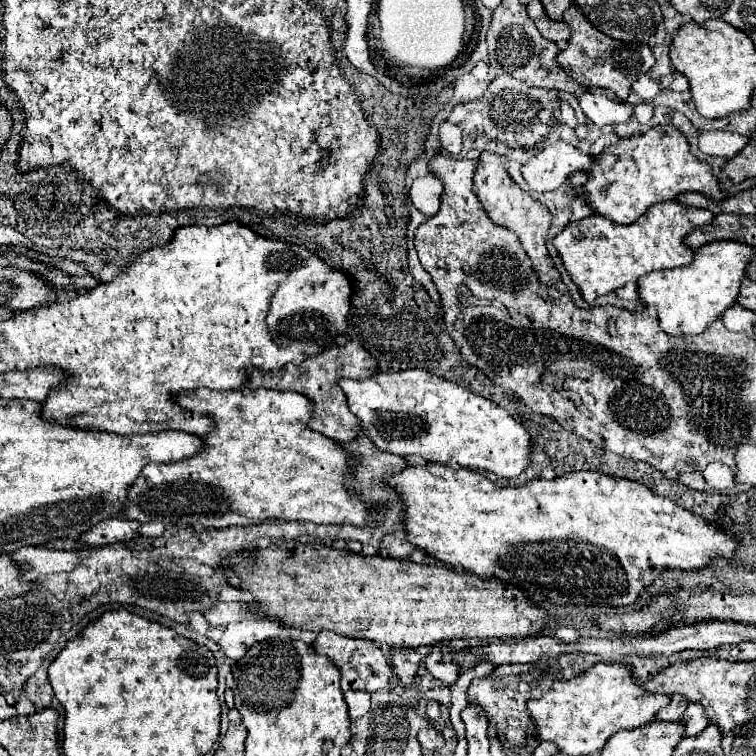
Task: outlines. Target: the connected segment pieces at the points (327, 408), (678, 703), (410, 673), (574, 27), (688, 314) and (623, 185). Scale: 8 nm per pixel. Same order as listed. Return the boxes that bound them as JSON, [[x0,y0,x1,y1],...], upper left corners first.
[[245,341,377,443],[657,695,689,721],[389,649,421,687],[555,5,655,99],[637,241,755,337],[581,123,725,225]]

